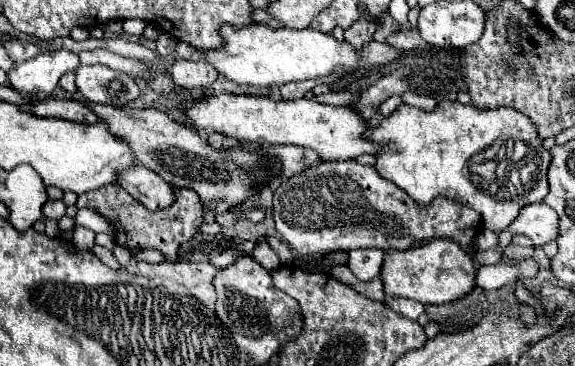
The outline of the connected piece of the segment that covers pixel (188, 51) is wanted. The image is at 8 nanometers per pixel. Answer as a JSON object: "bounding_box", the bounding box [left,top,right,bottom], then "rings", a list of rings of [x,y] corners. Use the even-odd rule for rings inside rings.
{"bounding_box":[147,24,401,86],"rings":[[[223,24],[219,28],[219,36],[223,40],[221,48],[213,50],[201,50],[189,42],[177,42],[175,50],[167,56],[161,56],[159,60],[147,64],[151,72],[167,72],[169,64],[175,60],[191,60],[191,62],[205,62],[211,64],[221,76],[237,82],[237,84],[253,84],[253,86],[281,86],[295,80],[309,80],[309,78],[325,78],[339,66],[345,68],[345,72],[359,70],[359,68],[381,68],[385,64],[391,64],[401,58],[401,50],[395,50],[389,44],[381,42],[369,42],[361,52],[355,52],[355,48],[349,42],[337,42],[331,34],[323,34],[313,28],[271,28],[267,24],[249,24],[249,26],[235,26]]]}

